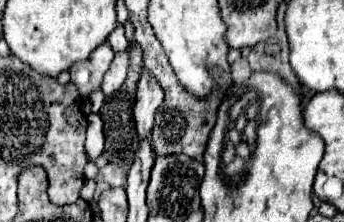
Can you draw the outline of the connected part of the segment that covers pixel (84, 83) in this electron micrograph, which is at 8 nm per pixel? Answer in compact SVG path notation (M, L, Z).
M105 42L97 50L93 50L93 54L87 60L71 66L69 70L71 82L77 86L79 96L83 100L89 100L89 96L95 90L101 90L101 82L109 70L111 60L113 60L113 48L109 46L109 42Z

